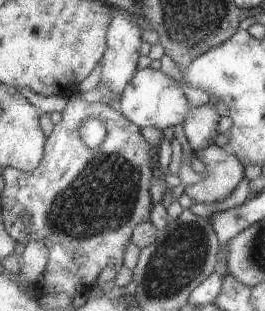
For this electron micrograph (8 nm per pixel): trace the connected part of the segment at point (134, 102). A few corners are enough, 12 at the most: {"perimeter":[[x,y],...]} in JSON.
{"perimeter":[[150,67],[130,77],[115,107],[139,129],[180,124],[193,152],[213,144],[221,117],[188,103]]}

